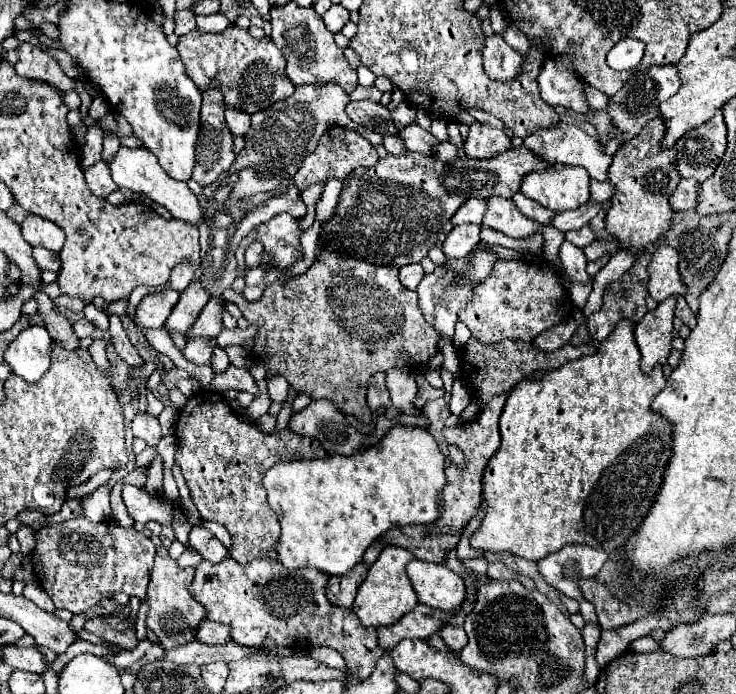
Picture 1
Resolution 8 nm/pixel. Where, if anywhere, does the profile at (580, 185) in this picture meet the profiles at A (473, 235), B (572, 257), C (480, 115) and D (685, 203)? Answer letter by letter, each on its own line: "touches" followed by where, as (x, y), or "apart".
A: apart
B: apart
C: apart
D: apart

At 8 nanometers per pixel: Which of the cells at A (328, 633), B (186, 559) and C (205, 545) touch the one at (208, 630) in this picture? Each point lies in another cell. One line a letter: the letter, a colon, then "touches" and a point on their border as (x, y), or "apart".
A: touches (222, 623)
B: apart
C: apart

